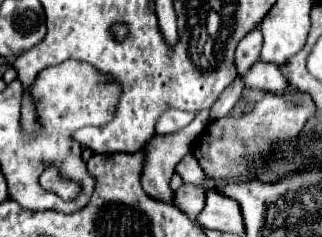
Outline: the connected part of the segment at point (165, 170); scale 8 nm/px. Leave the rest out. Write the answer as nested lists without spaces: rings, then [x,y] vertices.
[[[203,110],[195,116],[195,120],[185,126],[183,130],[175,132],[175,134],[165,134],[165,136],[159,136],[155,134],[149,142],[145,142],[145,146],[141,148],[143,152],[143,172],[141,172],[141,186],[143,190],[155,198],[155,200],[163,200],[163,202],[173,202],[173,192],[169,190],[169,180],[173,176],[173,170],[175,170],[175,160],[181,160],[185,154],[191,154],[195,144],[197,144],[197,138],[199,134],[203,132],[205,124],[207,124],[207,118],[209,118],[209,110]]]

